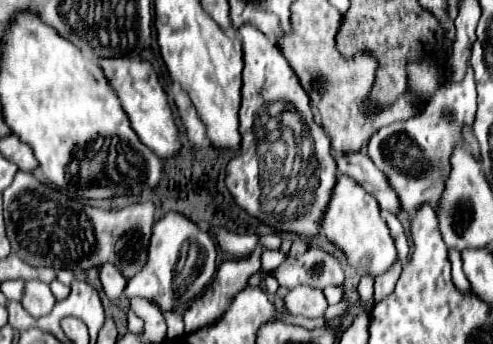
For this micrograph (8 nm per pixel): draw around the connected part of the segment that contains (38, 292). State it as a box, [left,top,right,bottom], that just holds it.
[21,281,55,317]

